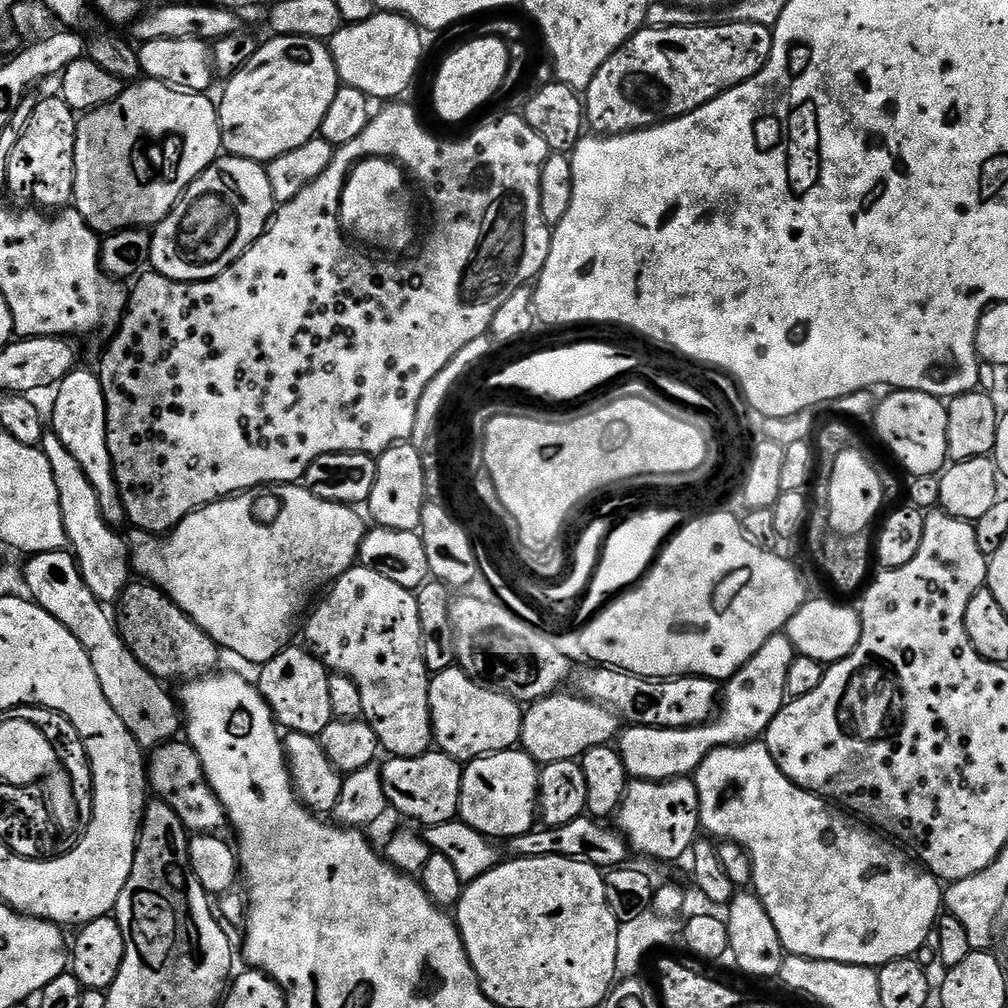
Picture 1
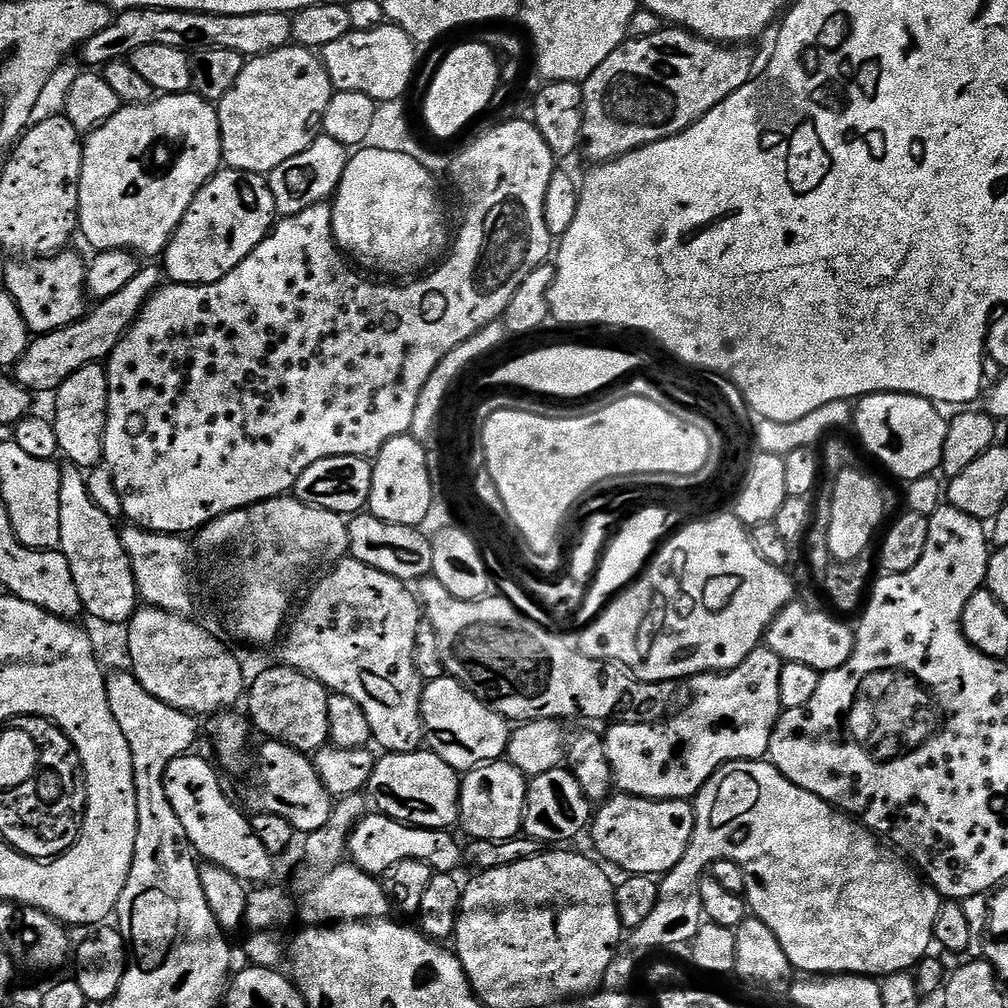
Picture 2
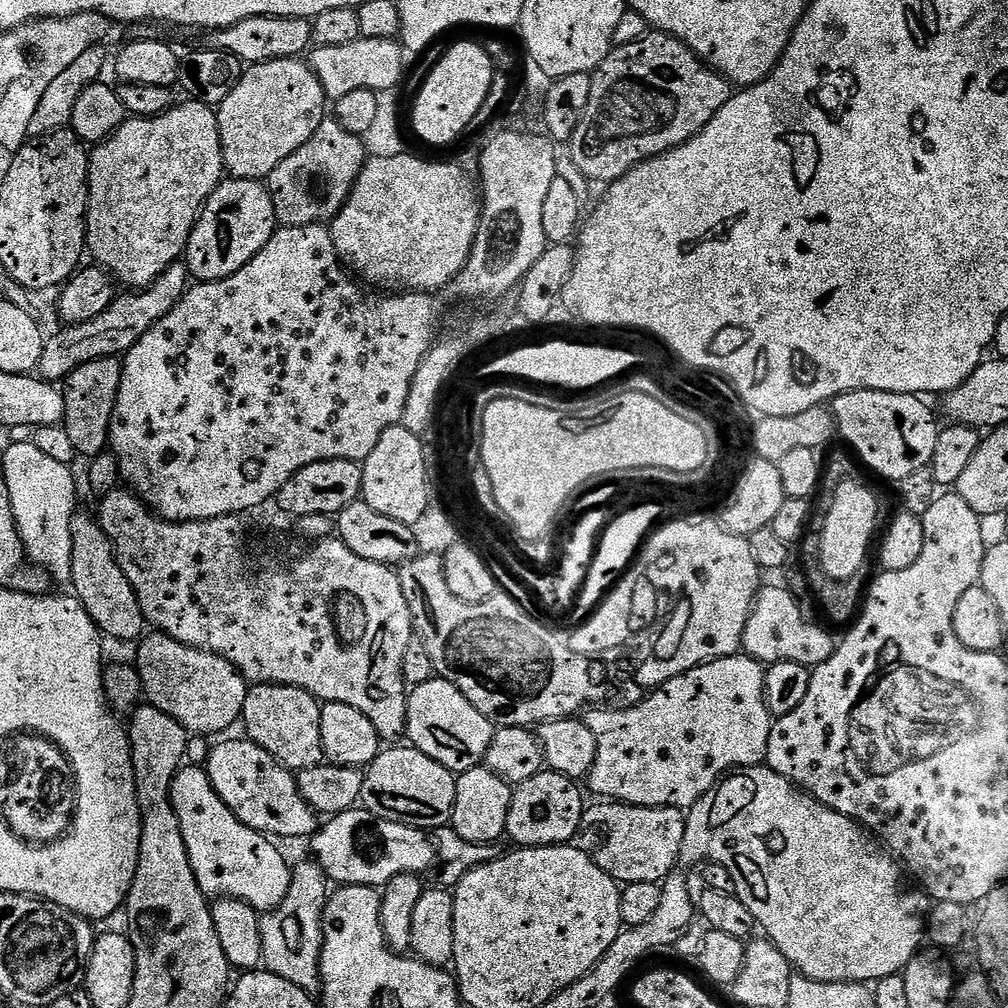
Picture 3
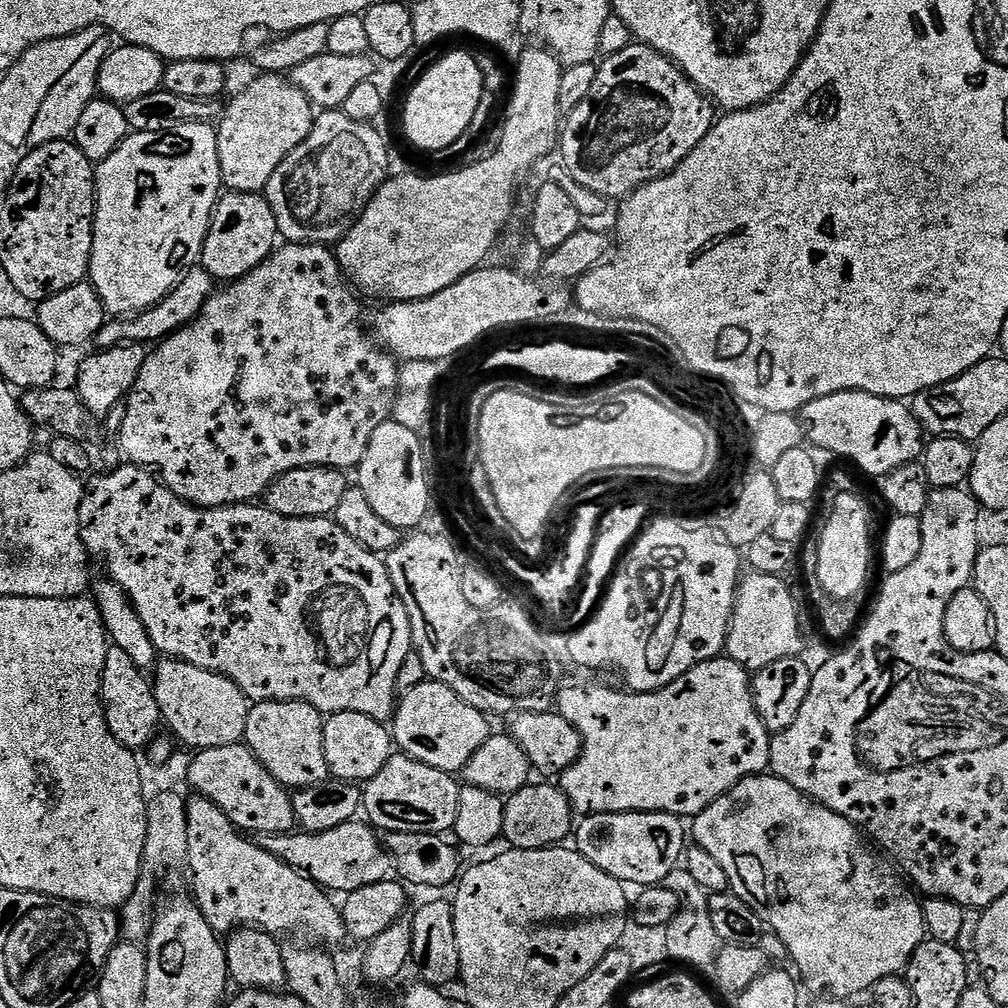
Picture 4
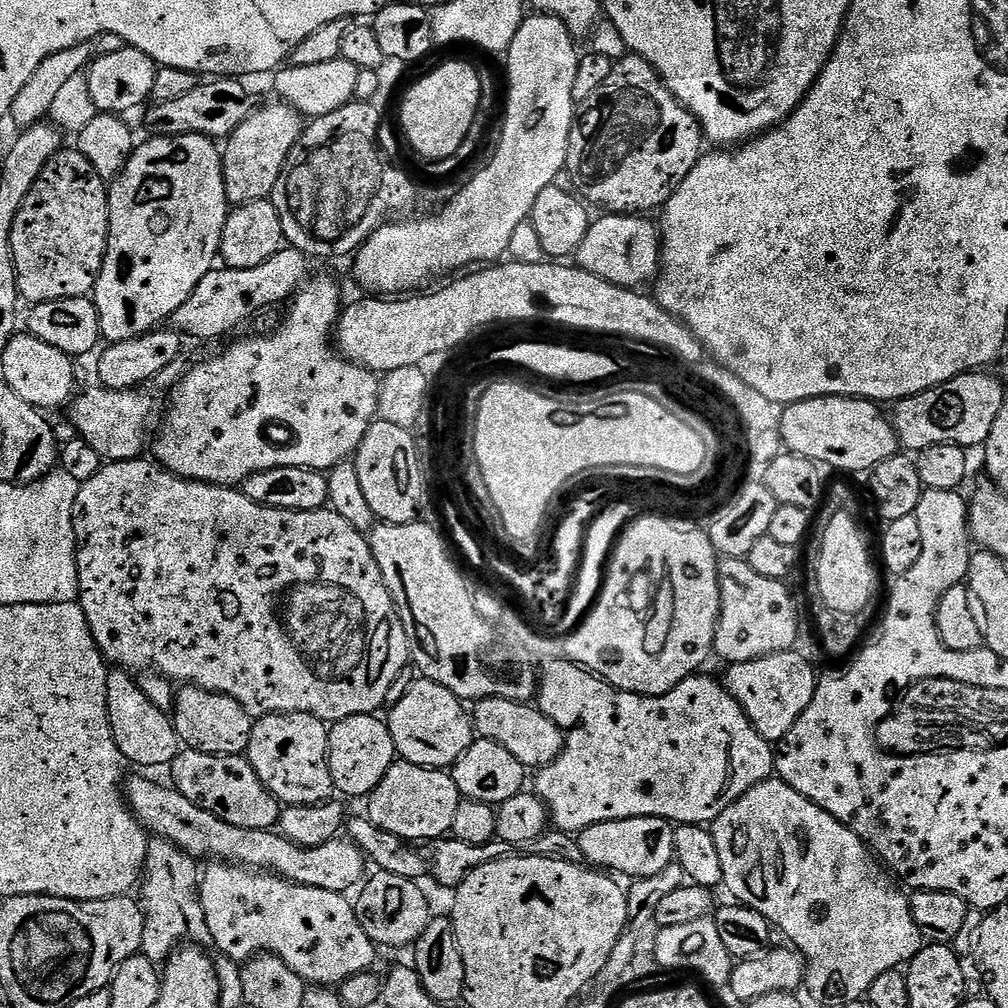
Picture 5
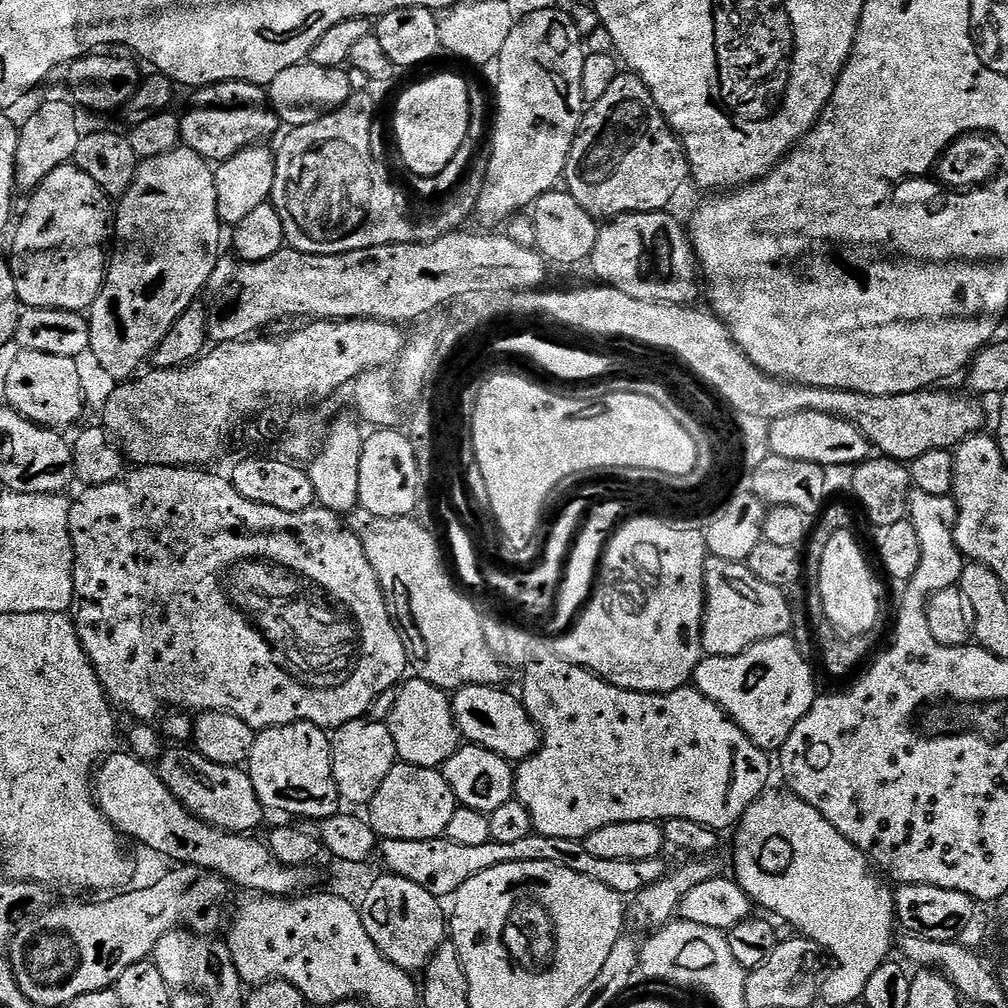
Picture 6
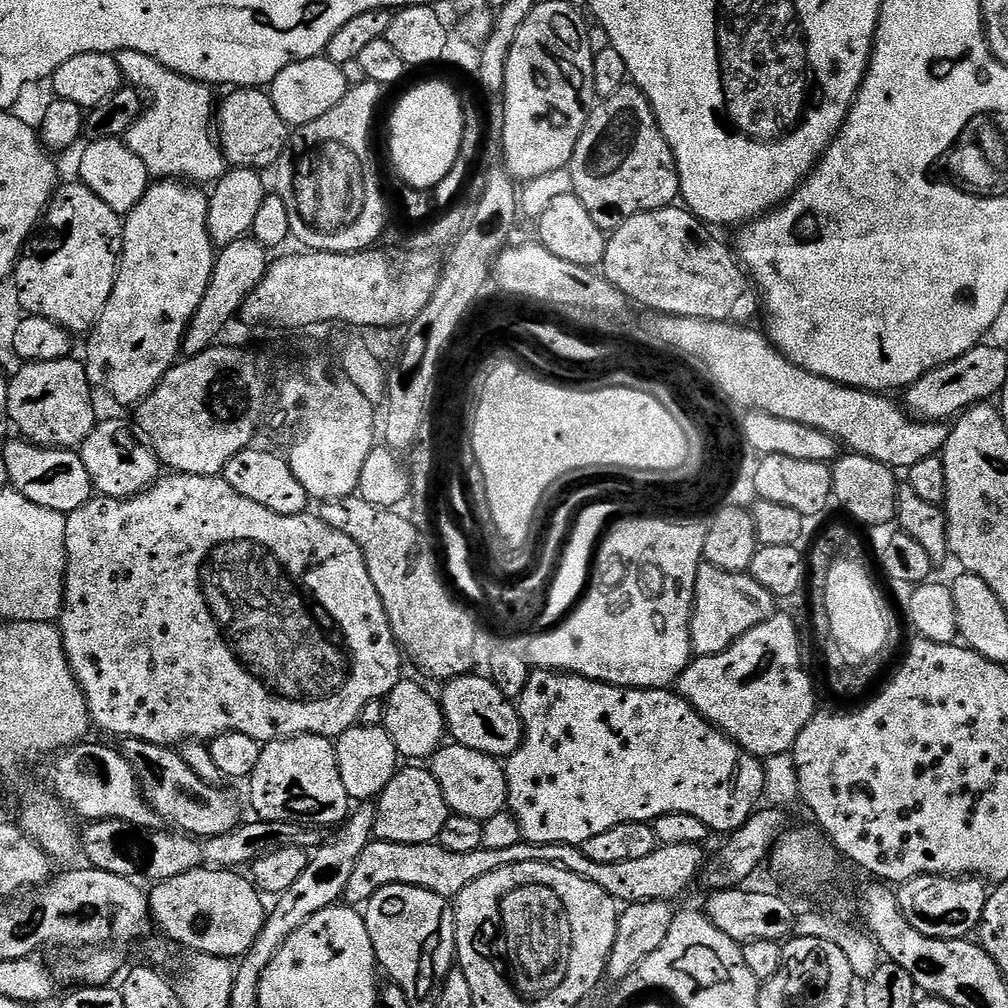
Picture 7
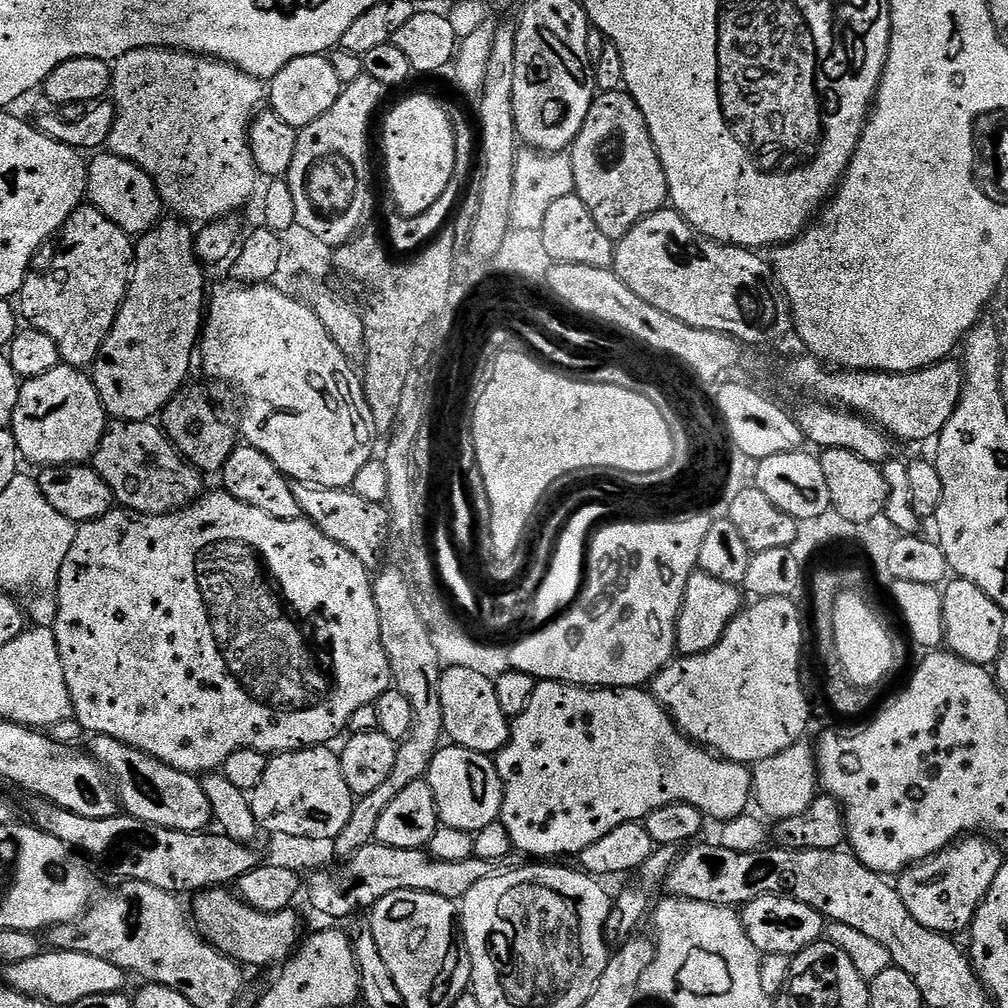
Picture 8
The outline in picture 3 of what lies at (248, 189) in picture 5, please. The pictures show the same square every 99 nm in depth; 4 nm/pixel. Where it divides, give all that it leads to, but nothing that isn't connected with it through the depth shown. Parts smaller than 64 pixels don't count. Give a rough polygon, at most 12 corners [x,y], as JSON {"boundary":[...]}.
{"boundary":[[303,59],[251,65],[215,109],[225,169],[263,181],[326,118]]}

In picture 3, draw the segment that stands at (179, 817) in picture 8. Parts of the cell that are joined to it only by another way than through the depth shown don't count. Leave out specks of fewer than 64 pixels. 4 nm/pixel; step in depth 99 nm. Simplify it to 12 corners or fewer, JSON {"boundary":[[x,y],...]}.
{"boundary":[[223,740],[206,771],[243,824],[296,840],[321,817],[291,768]]}

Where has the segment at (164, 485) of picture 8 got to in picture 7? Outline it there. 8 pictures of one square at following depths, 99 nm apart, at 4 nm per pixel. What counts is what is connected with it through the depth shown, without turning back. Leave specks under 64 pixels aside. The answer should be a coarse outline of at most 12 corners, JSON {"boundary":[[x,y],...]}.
{"boundary":[[101,419],[78,446],[101,496],[129,500],[162,475],[129,421]]}

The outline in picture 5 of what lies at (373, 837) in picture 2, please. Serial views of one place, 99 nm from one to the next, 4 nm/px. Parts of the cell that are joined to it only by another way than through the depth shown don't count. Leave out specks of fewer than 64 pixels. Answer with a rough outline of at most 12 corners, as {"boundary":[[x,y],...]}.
{"boundary":[[167,783],[126,784],[140,825],[194,858],[347,893],[366,857],[347,838],[300,848],[194,806]]}

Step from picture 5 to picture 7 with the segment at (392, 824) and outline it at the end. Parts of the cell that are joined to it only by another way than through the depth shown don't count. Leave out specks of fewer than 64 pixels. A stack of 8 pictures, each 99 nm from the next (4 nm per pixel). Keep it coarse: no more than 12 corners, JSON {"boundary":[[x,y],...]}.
{"boundary":[[404,767],[375,801],[375,839],[439,841],[450,815],[427,767]]}

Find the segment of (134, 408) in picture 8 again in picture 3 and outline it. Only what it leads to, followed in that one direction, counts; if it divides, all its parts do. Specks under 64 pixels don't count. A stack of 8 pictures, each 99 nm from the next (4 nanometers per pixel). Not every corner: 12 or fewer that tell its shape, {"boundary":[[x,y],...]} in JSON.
{"boundary":[[215,111],[125,120],[90,156],[86,248],[132,290],[226,176]]}

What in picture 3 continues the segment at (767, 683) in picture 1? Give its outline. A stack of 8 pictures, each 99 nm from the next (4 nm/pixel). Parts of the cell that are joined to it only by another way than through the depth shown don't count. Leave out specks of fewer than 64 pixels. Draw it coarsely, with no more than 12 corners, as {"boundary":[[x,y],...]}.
{"boundary":[[747,654],[592,708],[612,802],[697,804],[763,765],[774,717]]}

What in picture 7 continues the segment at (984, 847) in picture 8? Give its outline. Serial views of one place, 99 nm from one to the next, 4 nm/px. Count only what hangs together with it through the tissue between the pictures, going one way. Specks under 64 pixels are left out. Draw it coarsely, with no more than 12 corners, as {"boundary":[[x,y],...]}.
{"boundary":[[919,876],[896,901],[918,934],[963,940],[979,929],[989,885]]}

